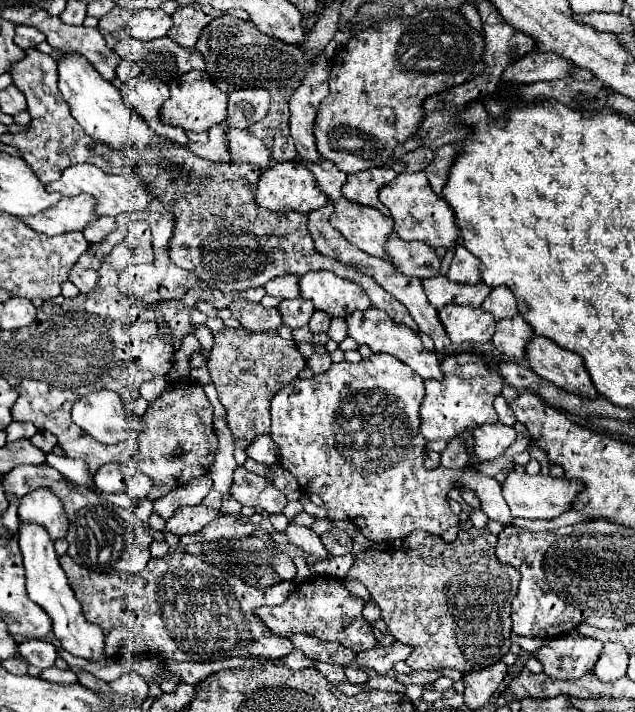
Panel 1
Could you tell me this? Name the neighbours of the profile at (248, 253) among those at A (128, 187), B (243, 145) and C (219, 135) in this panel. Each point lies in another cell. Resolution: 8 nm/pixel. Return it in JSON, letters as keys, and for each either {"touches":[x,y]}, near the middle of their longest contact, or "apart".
{"A":{"touches":[108,173]},"B":{"touches":[247,163]},"C":{"touches":[204,158]}}

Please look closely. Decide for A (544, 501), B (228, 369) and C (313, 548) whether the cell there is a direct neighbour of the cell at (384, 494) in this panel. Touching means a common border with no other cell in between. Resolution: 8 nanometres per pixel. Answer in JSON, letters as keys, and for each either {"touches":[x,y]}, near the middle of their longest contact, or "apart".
{"A":{"touches":[505,501]},"B":{"touches":[272,398]},"C":"apart"}

